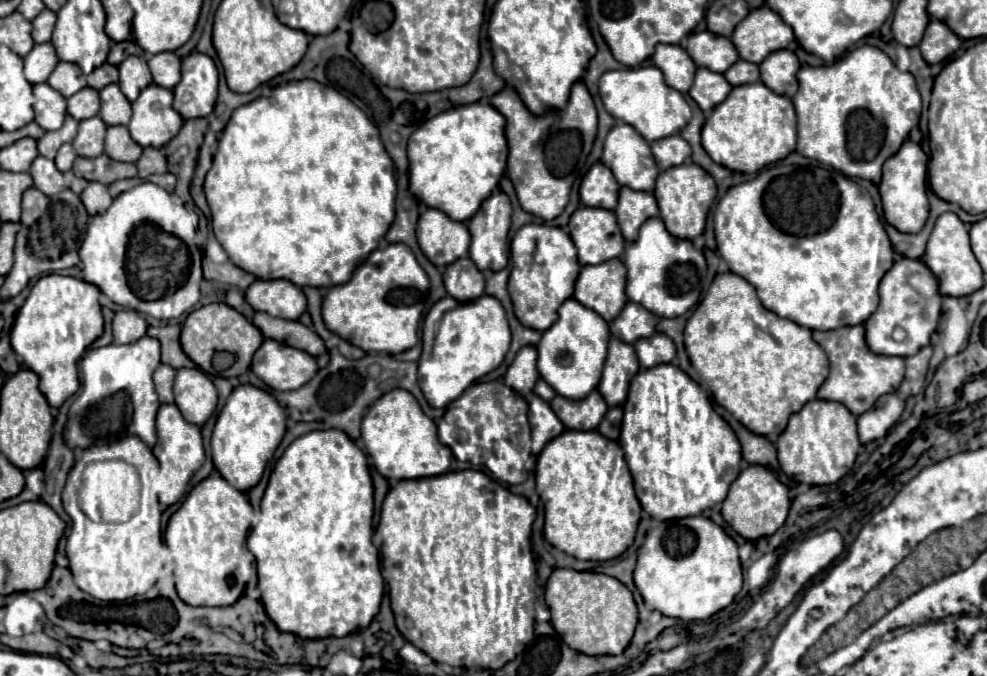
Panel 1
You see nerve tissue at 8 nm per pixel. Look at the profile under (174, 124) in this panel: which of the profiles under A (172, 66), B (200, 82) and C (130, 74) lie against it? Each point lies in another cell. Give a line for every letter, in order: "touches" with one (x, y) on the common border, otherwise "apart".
A: touches (161, 86)
B: touches (174, 108)
C: touches (141, 91)

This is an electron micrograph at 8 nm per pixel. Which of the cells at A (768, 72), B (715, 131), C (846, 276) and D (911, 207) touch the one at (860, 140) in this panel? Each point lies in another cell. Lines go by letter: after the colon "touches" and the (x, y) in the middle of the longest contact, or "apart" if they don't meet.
A: touches (797, 81)
B: touches (796, 122)
C: touches (842, 173)
D: touches (888, 158)

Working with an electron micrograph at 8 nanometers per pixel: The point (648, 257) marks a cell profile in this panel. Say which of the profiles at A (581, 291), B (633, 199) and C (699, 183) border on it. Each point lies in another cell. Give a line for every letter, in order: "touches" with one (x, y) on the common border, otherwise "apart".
A: touches (625, 280)
B: touches (639, 228)
C: touches (670, 232)

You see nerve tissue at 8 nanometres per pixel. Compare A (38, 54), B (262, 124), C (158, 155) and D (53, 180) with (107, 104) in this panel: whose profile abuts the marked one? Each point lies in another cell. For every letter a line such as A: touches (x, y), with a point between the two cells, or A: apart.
A: apart
B: apart
C: apart
D: apart

